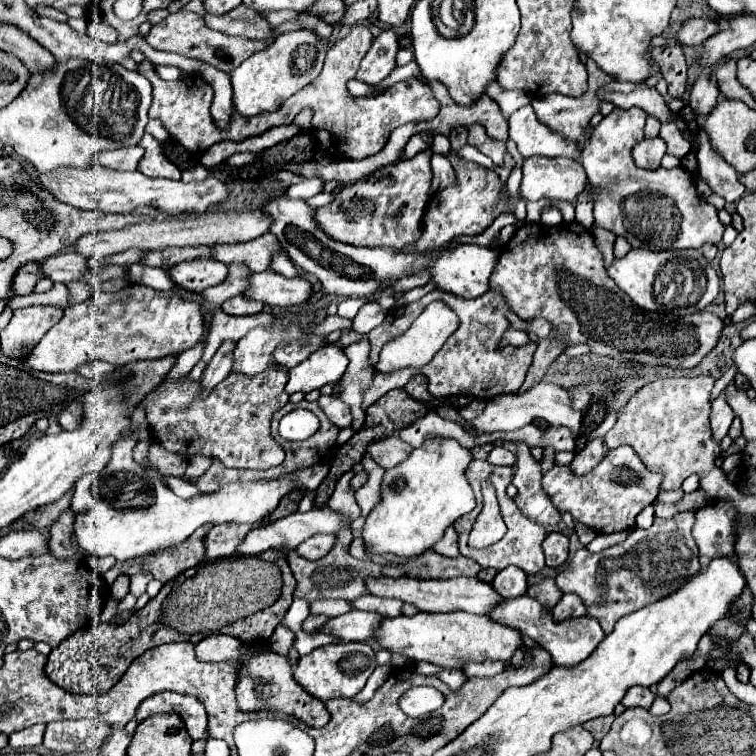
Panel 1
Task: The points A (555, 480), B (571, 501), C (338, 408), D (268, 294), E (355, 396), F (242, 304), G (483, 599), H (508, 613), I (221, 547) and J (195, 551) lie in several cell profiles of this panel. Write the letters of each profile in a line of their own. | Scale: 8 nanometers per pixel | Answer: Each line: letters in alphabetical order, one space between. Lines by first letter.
A B
C
D
E
F
G
H
I
J

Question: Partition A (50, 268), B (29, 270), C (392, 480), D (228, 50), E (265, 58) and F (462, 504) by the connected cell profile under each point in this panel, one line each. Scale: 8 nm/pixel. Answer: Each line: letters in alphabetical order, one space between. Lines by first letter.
A
B
C F
D
E

